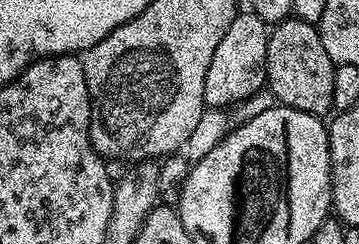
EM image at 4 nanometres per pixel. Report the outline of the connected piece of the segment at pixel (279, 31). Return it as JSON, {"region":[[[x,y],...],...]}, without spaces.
{"region":[[[294,16],[271,26],[266,63],[268,64],[266,85],[272,90],[279,104],[317,115],[324,115],[327,109],[333,108],[336,64],[332,62],[330,55],[326,55],[326,47],[322,47],[320,30],[317,26],[299,21]]]}

